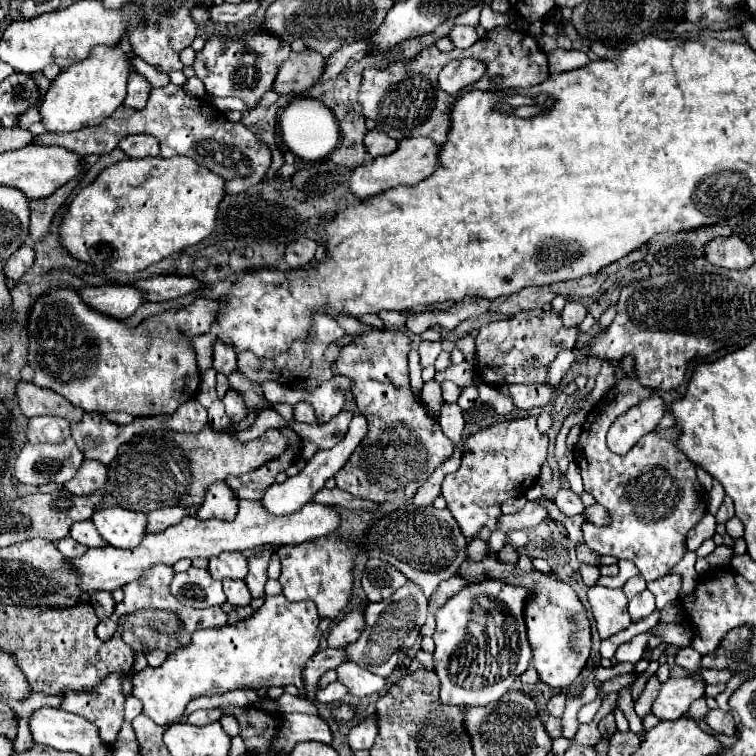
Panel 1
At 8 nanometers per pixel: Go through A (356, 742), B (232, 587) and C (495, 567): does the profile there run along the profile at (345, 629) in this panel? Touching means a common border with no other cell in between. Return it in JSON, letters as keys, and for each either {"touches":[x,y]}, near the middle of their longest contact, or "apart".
{"A":"apart","B":"apart","C":"apart"}

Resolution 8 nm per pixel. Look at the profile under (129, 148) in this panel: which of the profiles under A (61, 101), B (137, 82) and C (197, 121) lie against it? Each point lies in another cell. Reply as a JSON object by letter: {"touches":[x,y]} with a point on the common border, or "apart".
{"A":"apart","B":"apart","C":{"touches":[145,134]}}

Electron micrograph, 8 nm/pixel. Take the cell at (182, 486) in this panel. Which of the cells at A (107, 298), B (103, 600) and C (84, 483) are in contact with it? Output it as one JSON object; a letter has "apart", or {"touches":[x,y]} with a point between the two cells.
{"A":"apart","B":"apart","C":{"touches":[107,478]}}

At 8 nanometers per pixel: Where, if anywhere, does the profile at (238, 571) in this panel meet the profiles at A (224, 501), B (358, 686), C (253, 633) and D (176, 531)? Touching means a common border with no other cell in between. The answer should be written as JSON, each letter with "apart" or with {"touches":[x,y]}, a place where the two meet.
{"A":"apart","B":"apart","C":"apart","D":{"touches":[224,552]}}

